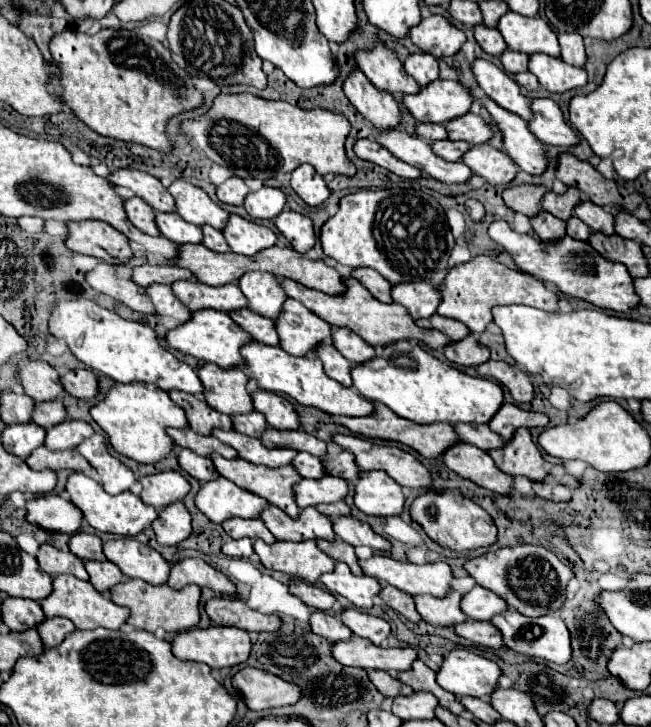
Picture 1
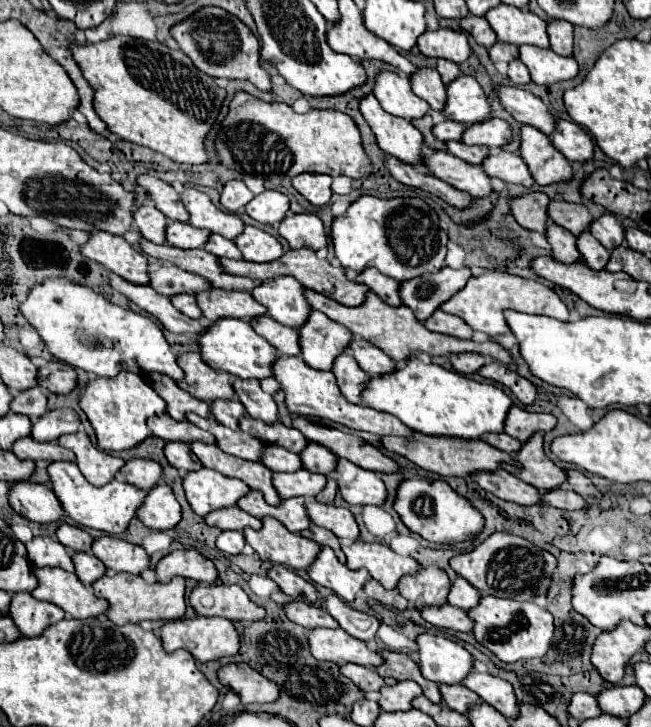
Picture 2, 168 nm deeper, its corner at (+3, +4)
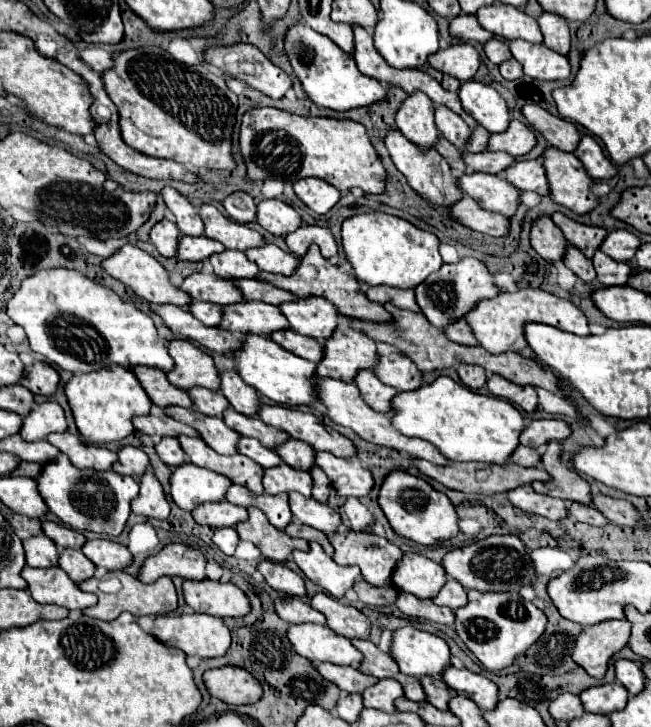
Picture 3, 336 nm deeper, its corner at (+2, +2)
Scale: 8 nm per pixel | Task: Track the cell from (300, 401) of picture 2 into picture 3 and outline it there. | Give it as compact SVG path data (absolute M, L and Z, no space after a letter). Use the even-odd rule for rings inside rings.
M315 378L315 392L317 392L317 400L319 404L323 404L327 408L327 416L331 422L339 424L339 426L347 426L351 428L355 434L359 434L363 440L379 444L379 446L387 446L387 448L395 448L395 450L403 450L415 458L425 458L433 464L447 464L449 460L443 458L443 454L439 454L439 450L435 450L435 446L431 446L427 440L421 438L407 438L403 434L399 434L397 430L393 430L391 422L387 422L387 414L375 412L371 410L361 398L359 398L359 390L355 384L351 382L343 382L343 380L333 380L333 378Z

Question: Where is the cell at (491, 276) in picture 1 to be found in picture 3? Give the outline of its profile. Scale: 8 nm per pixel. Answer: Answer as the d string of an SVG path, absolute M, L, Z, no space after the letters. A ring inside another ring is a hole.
M521 288L517 292L503 292L493 298L483 298L463 316L463 320L471 326L479 344L485 350L489 350L491 354L501 354L501 352L509 352L509 350L519 352L523 346L527 346L525 336L523 336L523 324L527 324L527 322L551 324L555 328L561 328L565 332L573 332L579 336L589 334L587 318L573 302L569 302L565 298L557 298L555 294L549 294L549 292L537 290L537 288Z

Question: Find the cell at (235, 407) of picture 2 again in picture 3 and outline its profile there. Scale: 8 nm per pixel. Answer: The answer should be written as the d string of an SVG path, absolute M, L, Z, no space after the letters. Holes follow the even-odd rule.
M191 388L189 396L195 408L205 416L223 418L223 412L229 408L229 402L221 392L211 392L207 388Z

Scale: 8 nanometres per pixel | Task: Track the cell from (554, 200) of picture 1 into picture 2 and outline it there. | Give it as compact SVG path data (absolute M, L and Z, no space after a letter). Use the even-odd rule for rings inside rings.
M562 200L550 202L548 216L552 222L560 224L574 236L580 236L582 232L586 232L594 220L584 204L570 204L570 202L562 202Z

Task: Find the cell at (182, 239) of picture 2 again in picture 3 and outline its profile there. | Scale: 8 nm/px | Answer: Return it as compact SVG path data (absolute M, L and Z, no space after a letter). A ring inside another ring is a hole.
M181 236L177 246L177 258L189 260L189 262L201 262L209 258L215 252L223 252L225 246L217 240L205 238L205 236Z

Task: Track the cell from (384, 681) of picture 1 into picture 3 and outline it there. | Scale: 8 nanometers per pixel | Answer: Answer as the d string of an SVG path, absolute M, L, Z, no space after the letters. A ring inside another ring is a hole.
M321 662L321 664L317 664L317 670L323 674L323 678L327 678L329 682L335 682L341 690L345 690L349 694L363 694L363 690L367 690L369 686L373 686L377 682L375 678L363 674L361 670L357 670L353 666Z

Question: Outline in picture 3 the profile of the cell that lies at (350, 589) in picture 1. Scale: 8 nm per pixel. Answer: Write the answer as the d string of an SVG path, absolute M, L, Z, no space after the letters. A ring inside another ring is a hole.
M317 542L309 544L309 552L295 550L295 564L303 570L303 574L323 590L327 590L331 596L341 600L349 588L361 578L359 568L355 566L339 566L333 558L329 558L323 548Z

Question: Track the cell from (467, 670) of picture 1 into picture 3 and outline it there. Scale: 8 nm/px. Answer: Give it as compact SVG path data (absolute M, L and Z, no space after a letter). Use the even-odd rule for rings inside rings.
M405 626L393 632L391 656L407 676L443 676L451 666L451 650L447 642L435 634Z

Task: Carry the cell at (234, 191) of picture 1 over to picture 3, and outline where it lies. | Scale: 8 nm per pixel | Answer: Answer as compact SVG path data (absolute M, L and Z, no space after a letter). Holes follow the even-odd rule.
M231 192L225 200L223 200L223 206L227 210L227 214L235 220L235 222L241 222L241 224L247 224L251 220L255 220L255 200L247 194L247 192Z

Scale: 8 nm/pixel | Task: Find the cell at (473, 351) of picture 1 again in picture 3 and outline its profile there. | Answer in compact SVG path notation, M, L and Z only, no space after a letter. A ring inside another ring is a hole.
M459 364L457 374L459 374L461 382L469 388L481 388L487 382L487 372L473 364Z

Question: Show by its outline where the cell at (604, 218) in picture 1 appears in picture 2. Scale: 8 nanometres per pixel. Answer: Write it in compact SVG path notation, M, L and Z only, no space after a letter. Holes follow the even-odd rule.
M608 212L592 222L590 232L610 252L624 242L624 226L616 220L614 214L608 214Z

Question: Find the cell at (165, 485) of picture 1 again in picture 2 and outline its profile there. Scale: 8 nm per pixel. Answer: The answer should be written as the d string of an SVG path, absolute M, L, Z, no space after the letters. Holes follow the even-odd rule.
M132 458L120 468L120 472L124 474L128 484L134 484L136 488L148 492L158 484L158 480L162 476L162 466L154 460Z

